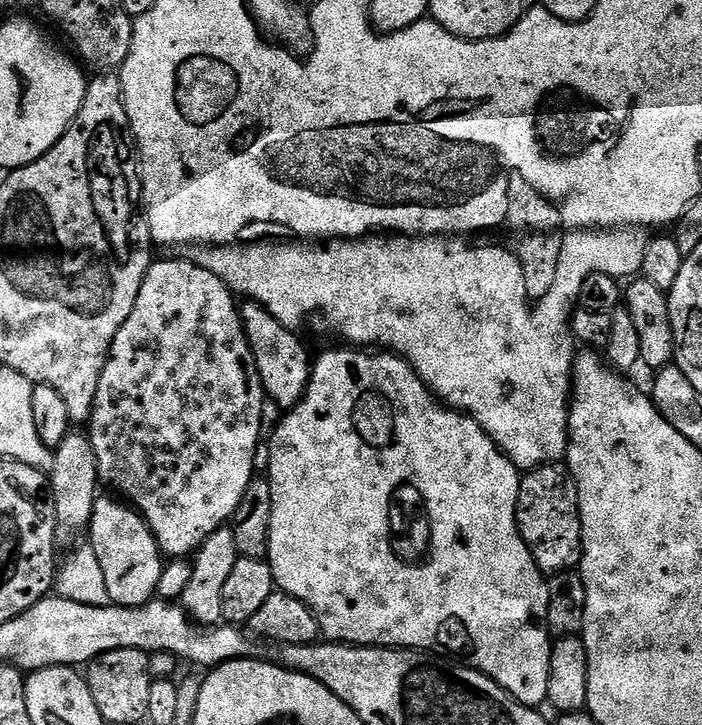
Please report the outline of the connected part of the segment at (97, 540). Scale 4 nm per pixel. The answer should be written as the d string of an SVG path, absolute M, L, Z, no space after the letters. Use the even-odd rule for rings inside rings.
M100 498L96 501L90 543L94 554L98 554L102 578L106 578L108 600L127 608L140 608L157 595L158 578L162 578L166 560L150 526L140 517L139 512L119 499L111 499Z

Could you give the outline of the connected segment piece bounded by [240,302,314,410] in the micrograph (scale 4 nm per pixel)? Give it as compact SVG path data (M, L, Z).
M255 302L245 303L240 308L240 320L244 324L244 333L248 345L252 348L254 362L258 370L258 378L264 387L264 395L280 407L287 410L298 406L308 389L312 377L313 357L308 357L308 348L296 337L297 333L291 328L282 326L270 310L266 310Z

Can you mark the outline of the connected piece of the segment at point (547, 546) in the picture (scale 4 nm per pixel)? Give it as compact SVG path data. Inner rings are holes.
M567 463L541 464L539 468L525 471L521 475L516 503L516 525L541 572L570 572L579 565L582 551L580 507L576 483Z

